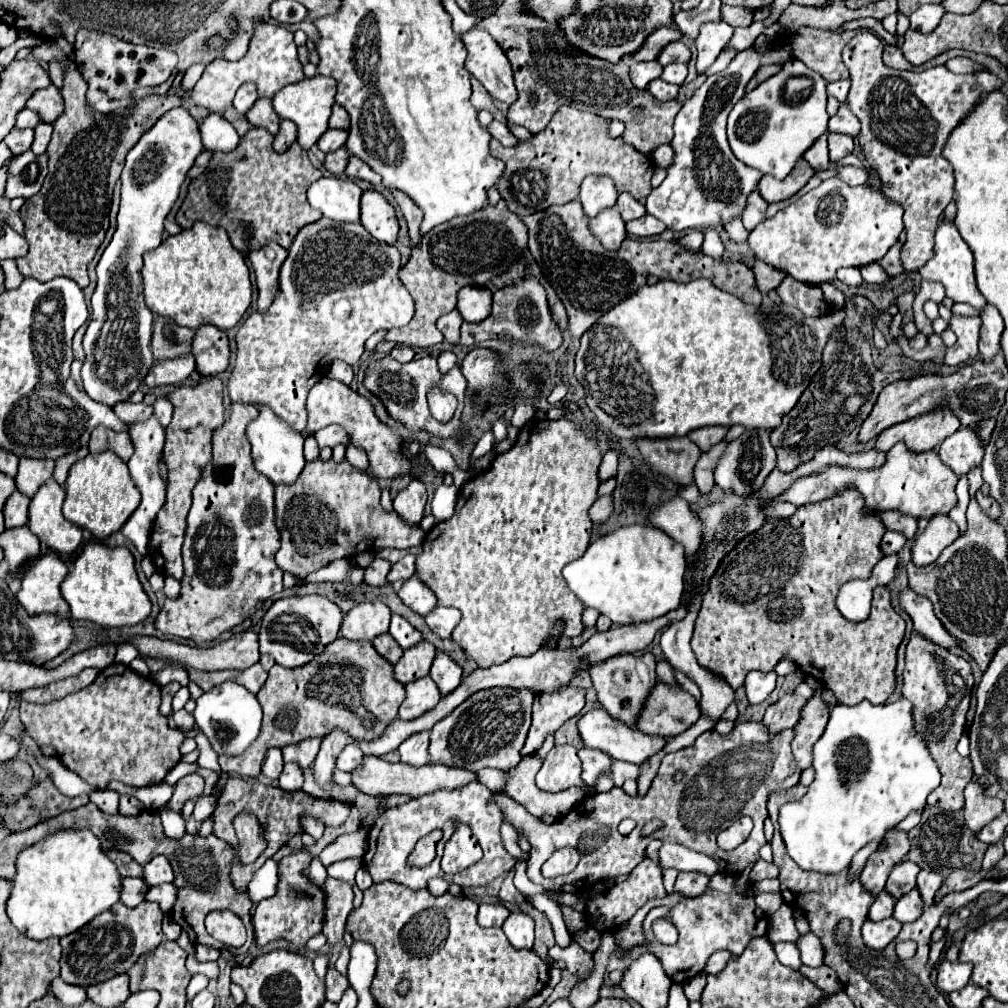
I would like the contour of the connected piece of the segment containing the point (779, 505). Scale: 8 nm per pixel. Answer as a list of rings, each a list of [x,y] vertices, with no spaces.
[[[770,501],[763,507],[764,514],[769,519],[790,518],[797,510],[797,507],[788,502]]]

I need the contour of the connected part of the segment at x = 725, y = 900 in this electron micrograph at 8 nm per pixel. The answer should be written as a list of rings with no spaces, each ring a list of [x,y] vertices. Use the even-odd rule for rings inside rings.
[[[704,892],[696,898],[686,898],[682,900],[678,906],[674,908],[668,908],[668,906],[658,906],[658,908],[652,908],[648,912],[648,916],[644,918],[644,944],[640,946],[634,946],[630,950],[624,950],[632,960],[640,958],[642,954],[650,952],[658,958],[658,962],[664,966],[666,974],[672,978],[672,982],[676,984],[684,984],[688,980],[692,980],[696,974],[704,972],[704,966],[708,962],[708,958],[716,952],[716,950],[730,950],[734,954],[742,954],[746,944],[752,940],[756,935],[756,926],[759,919],[756,916],[757,906],[752,900],[751,896],[744,896],[742,902],[736,902],[734,896],[730,894],[720,894],[720,892]],[[662,916],[672,916],[676,928],[678,928],[678,942],[672,944],[672,946],[664,946],[660,942],[654,942],[654,936],[652,936],[652,930],[650,930],[650,924],[656,920],[656,918],[662,918]]]

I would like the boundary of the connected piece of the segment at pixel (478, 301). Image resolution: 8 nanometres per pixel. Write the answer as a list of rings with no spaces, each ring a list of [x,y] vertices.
[[[466,286],[458,292],[456,308],[466,322],[482,322],[492,310],[492,292],[484,286]]]

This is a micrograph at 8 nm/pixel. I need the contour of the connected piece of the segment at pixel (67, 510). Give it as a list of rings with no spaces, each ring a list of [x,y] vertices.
[[[114,452],[88,454],[78,460],[64,482],[66,500],[64,500],[64,516],[80,528],[88,528],[96,538],[104,540],[130,518],[130,514],[140,504],[140,492],[128,474],[128,466],[124,460],[118,460]]]

